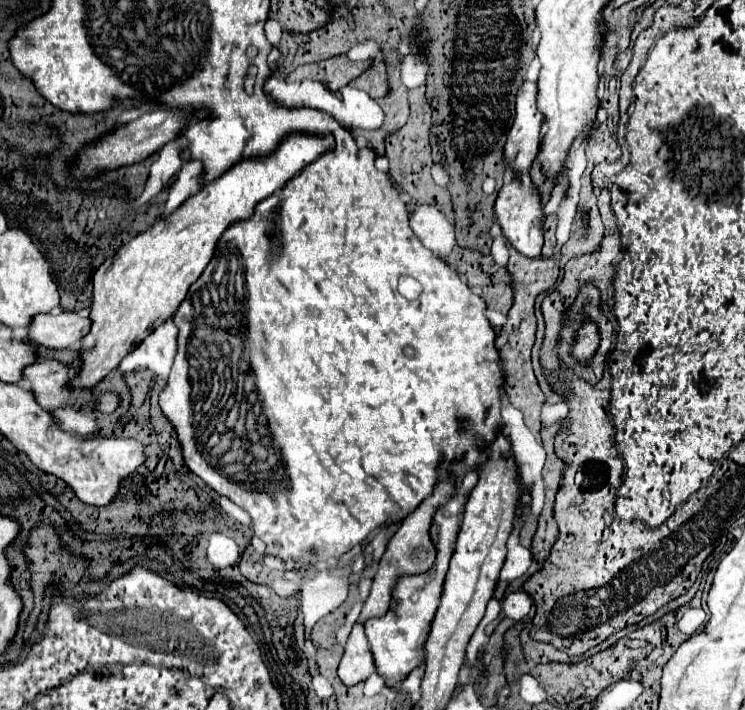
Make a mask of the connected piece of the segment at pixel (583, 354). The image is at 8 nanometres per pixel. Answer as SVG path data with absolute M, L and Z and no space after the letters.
M583 323L583 327L579 329L579 335L577 335L577 341L575 341L575 347L573 347L573 355L579 359L579 361L585 361L589 359L595 349L599 345L599 335L597 335L597 325L595 323Z

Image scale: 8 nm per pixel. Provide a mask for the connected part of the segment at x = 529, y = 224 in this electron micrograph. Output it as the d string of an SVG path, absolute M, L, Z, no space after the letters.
M513 175L511 181L499 189L499 197L495 201L495 213L497 213L499 225L503 229L503 235L511 241L511 245L519 253L533 255L533 257L541 255L543 227L539 227L535 223L535 219L541 219L545 213L543 213L543 205L541 205L541 193L533 181L529 181L525 185L525 179L521 179L519 175Z

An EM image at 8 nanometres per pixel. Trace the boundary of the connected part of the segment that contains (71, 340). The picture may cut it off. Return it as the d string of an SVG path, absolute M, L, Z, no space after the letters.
M65 311L59 315L37 315L29 327L29 341L37 347L67 349L81 343L89 333L91 319L81 311Z

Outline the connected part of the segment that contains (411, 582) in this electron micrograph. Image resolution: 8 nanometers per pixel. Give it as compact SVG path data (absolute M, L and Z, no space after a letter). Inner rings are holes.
M435 565L431 569L427 569L425 573L401 575L393 585L389 611L381 617L373 617L373 619L365 621L363 627L365 627L365 635L369 639L373 657L375 657L375 667L377 667L379 675L385 679L385 685L389 689L395 689L399 683L403 683L407 679L407 675L413 669L425 665L423 645L427 641L431 621L439 607L441 591L443 591L443 571L435 569ZM415 651L419 651L421 655L417 657Z

